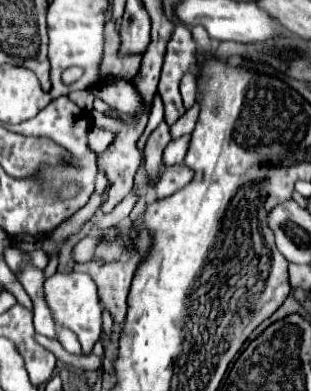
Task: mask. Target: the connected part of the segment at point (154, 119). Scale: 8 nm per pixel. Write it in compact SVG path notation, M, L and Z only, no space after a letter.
M155 96L155 102L153 102L153 108L151 108L151 114L149 114L149 122L145 126L145 132L141 134L141 140L137 142L137 148L145 148L145 140L149 136L149 132L153 132L153 128L157 128L159 124L163 122L163 102L159 96Z

